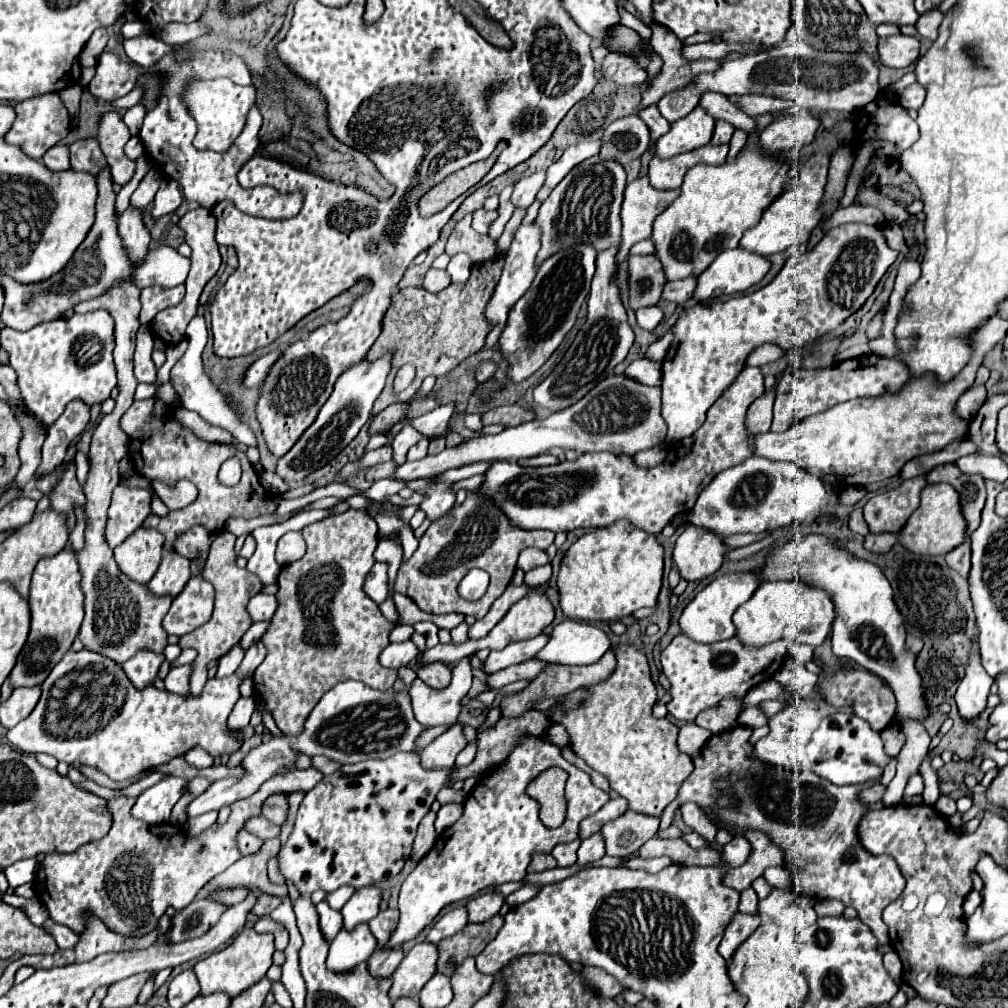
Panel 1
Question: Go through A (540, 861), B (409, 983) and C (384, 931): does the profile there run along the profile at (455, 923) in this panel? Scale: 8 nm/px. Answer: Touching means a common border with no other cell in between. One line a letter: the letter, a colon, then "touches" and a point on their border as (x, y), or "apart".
A: apart
B: touches (431, 942)
C: apart

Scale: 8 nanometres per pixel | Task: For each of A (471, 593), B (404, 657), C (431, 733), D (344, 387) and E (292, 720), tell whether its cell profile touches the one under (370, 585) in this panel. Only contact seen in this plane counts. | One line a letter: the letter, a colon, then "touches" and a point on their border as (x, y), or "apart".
A: apart
B: apart
C: apart
D: apart
E: touches (363, 584)

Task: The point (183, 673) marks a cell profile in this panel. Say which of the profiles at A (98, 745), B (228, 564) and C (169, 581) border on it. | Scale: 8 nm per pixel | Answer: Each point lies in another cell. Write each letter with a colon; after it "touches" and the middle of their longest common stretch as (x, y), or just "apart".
A: touches (177, 693)
B: touches (190, 678)
C: apart

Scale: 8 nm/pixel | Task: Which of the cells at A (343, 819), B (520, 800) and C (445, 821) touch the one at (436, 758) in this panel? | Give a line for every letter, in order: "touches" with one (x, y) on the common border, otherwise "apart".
A: touches (435, 766)
B: apart
C: apart

